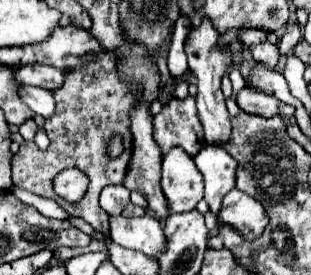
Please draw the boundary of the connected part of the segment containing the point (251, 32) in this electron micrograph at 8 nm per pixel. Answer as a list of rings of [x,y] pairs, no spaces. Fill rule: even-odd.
[[[244,29],[238,39],[244,43],[244,45],[254,45],[254,43],[260,43],[260,41],[266,41],[266,31],[264,29]]]

